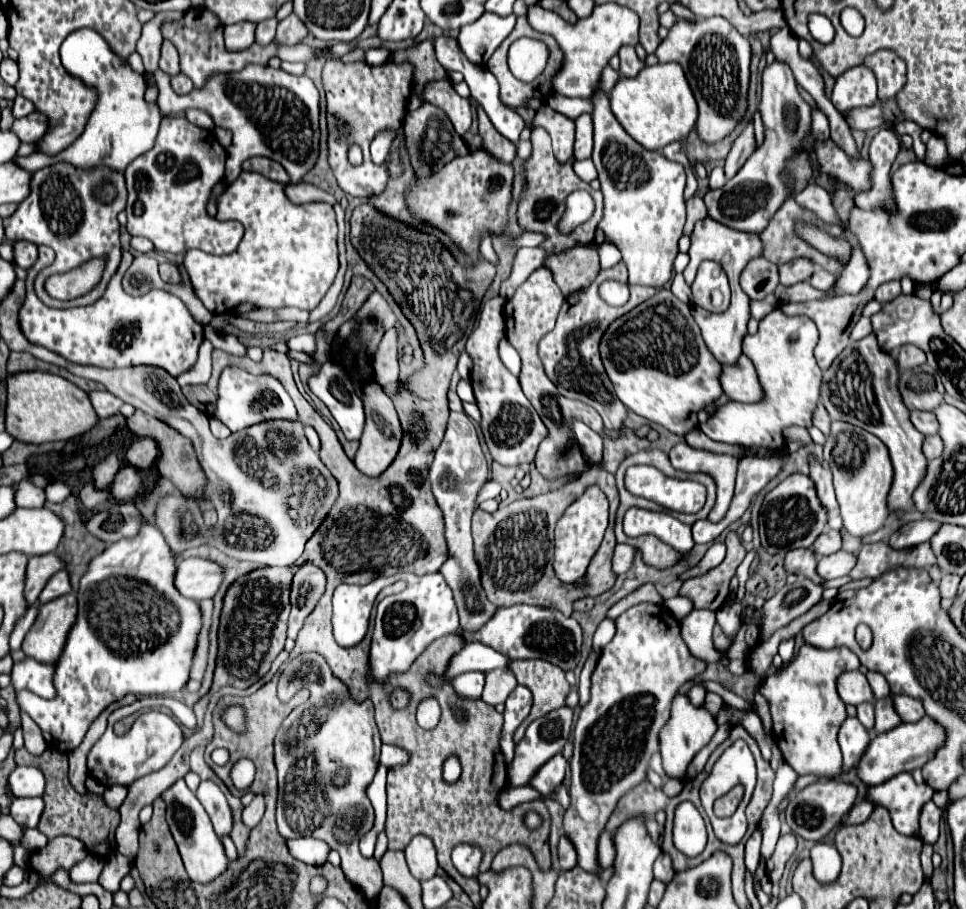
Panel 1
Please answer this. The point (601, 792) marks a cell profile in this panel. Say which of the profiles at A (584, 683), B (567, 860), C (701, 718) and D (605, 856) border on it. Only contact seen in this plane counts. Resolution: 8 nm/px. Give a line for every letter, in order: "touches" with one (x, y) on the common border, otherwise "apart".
A: touches (591, 681)
B: touches (573, 848)
C: touches (666, 722)
D: touches (596, 850)

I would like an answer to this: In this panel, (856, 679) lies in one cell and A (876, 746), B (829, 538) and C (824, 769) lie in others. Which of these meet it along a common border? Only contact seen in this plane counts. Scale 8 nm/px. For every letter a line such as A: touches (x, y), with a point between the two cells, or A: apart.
A: apart
B: apart
C: touches (836, 684)

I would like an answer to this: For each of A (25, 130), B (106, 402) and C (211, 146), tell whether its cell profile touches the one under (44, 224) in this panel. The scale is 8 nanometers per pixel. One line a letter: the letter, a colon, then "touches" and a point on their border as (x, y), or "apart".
A: apart
B: apart
C: touches (126, 190)

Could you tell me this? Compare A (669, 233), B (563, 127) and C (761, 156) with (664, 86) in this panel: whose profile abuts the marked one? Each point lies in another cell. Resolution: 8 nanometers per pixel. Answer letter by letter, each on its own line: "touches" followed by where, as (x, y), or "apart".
A: touches (625, 130)
B: apart
C: apart

